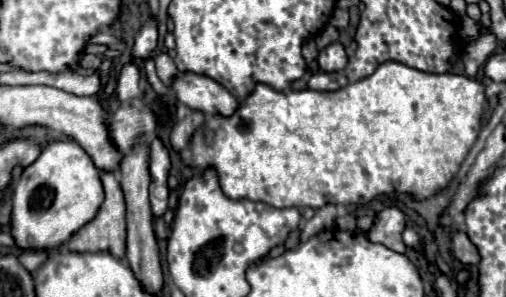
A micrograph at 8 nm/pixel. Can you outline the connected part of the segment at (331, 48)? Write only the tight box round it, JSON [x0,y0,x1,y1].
[318,41,348,71]

